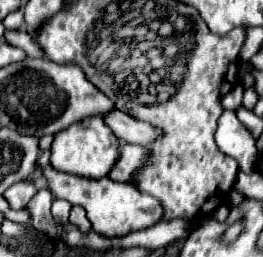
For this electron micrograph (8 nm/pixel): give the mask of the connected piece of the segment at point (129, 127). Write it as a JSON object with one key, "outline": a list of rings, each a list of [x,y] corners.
{"outline":[[[114,110],[112,114],[106,114],[104,122],[108,122],[108,126],[112,126],[112,130],[116,130],[116,134],[120,134],[120,140],[124,140],[128,144],[150,146],[162,136],[160,128],[156,128],[148,122],[136,120],[136,118],[128,116],[120,110]]]}

